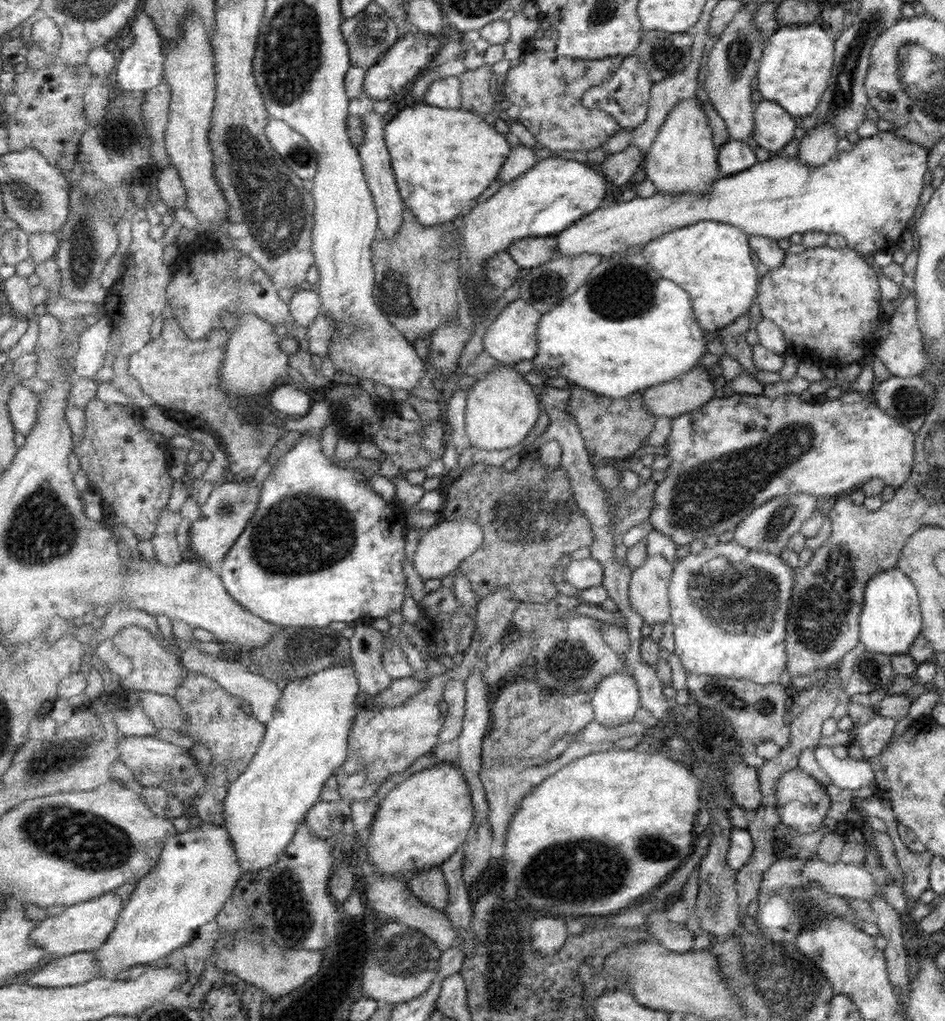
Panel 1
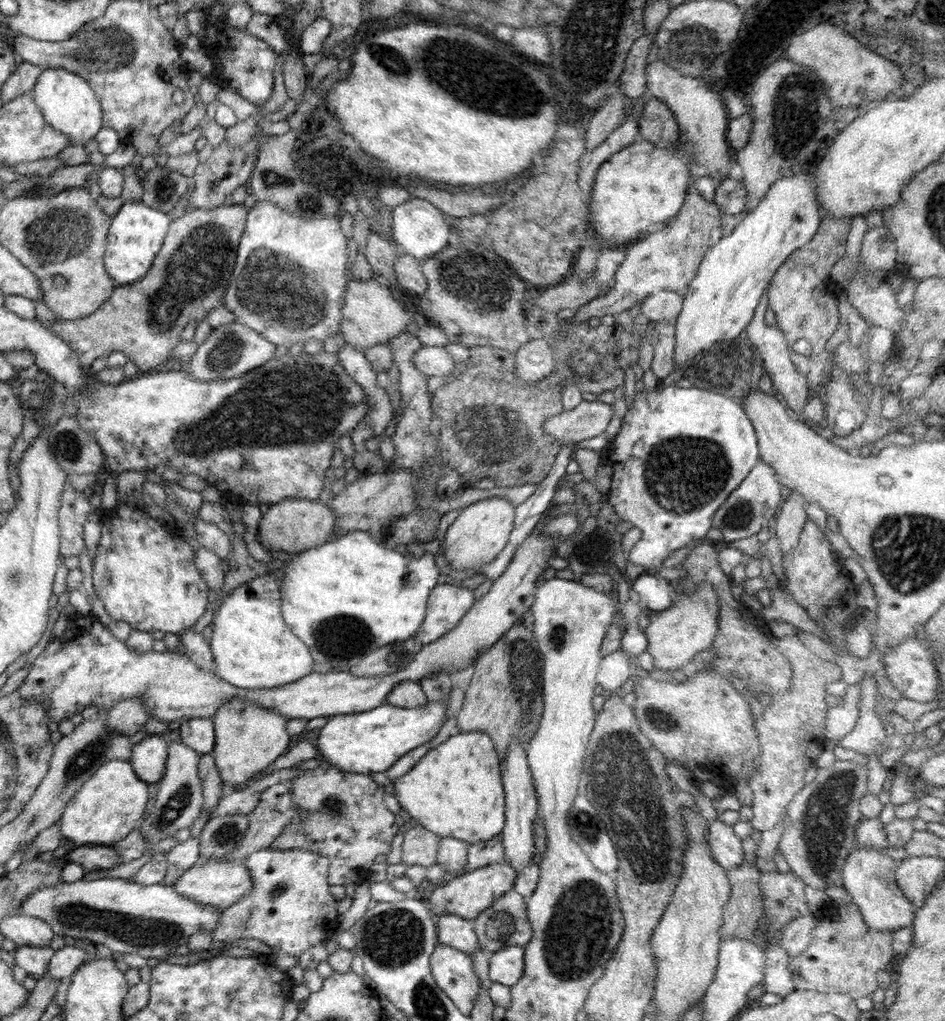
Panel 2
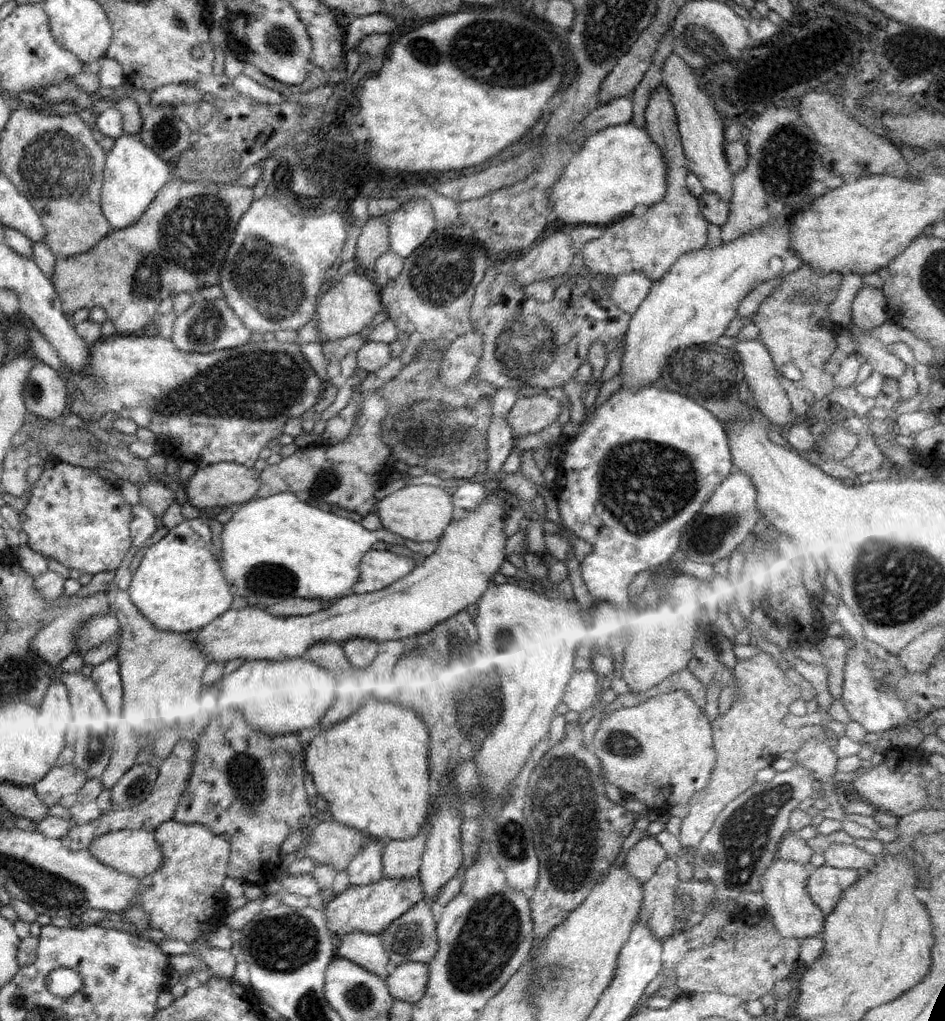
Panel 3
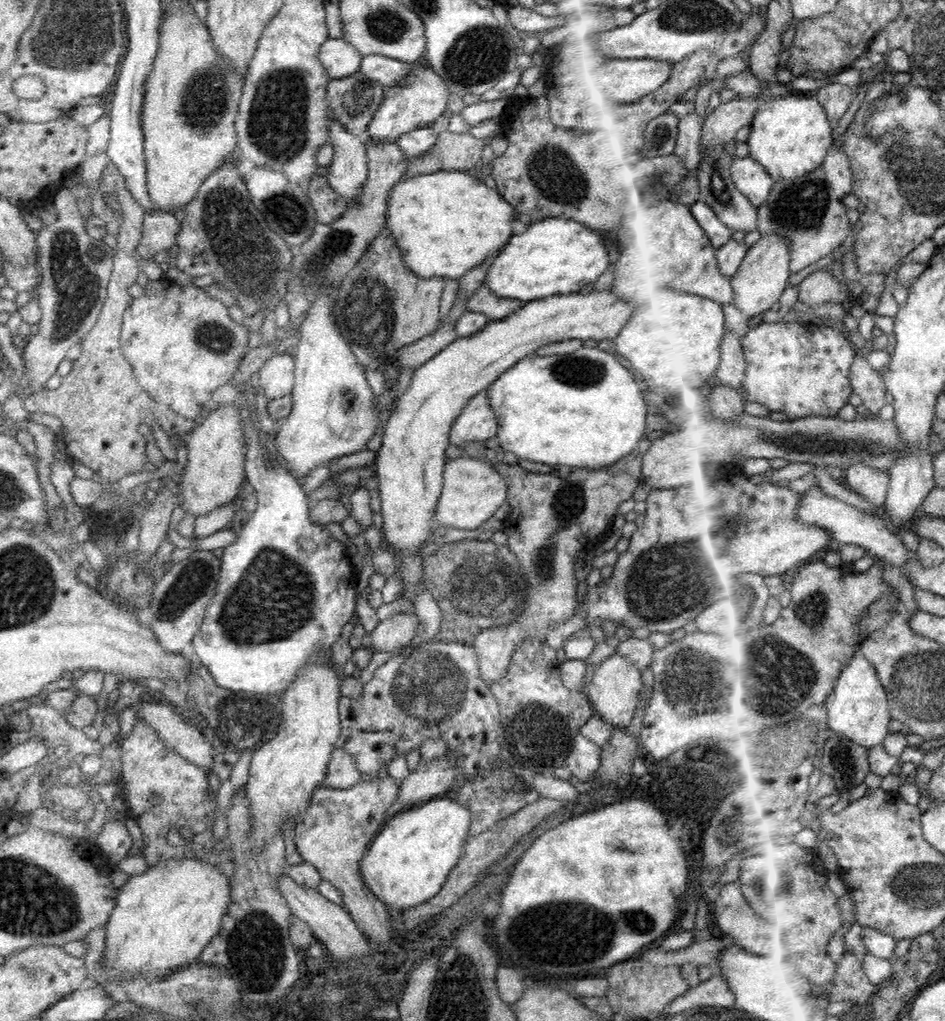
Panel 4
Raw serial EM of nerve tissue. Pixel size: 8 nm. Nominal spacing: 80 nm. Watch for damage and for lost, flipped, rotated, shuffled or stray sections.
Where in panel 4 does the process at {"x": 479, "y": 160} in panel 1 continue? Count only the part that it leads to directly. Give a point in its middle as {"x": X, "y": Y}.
{"x": 448, "y": 223}

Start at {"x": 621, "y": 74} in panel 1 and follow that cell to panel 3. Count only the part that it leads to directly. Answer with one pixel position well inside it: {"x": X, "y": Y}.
{"x": 174, "y": 774}

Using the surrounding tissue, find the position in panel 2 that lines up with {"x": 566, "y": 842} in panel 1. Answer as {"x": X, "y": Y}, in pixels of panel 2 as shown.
{"x": 497, "y": 111}

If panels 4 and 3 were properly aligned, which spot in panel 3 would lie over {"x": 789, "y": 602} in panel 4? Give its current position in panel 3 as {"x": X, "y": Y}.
{"x": 161, "y": 306}

